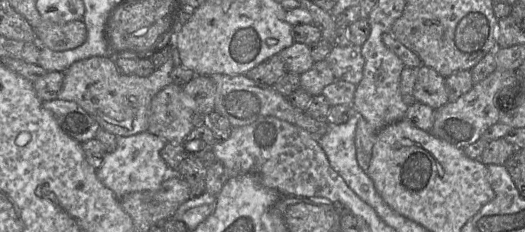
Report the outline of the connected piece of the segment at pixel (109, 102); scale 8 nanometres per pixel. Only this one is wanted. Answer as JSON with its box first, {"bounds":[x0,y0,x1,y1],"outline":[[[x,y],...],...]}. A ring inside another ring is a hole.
{"bounds":[57,45,175,136],"outline":[[[171,45],[166,50],[166,61],[147,77],[140,77],[135,73],[122,74],[115,59],[107,54],[76,61],[64,71],[64,81],[57,99],[76,102],[97,120],[101,128],[115,136],[147,132],[152,98],[172,83],[171,71],[175,65],[170,55],[170,47]]]}

